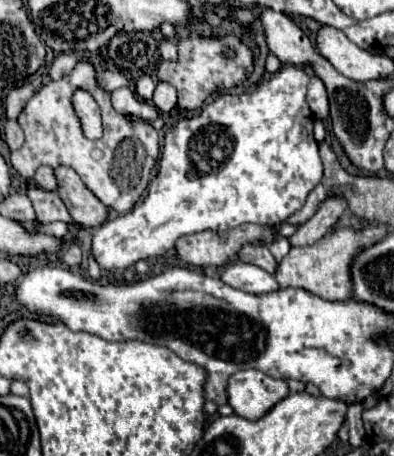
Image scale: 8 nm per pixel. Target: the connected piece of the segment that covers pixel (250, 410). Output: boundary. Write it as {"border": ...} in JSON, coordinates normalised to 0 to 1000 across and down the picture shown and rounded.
{"border":[[[624,809],[579,831],[574,866],[579,888],[599,910],[650,923],[731,866],[731,844],[726,836],[680,827],[665,814]]]}

